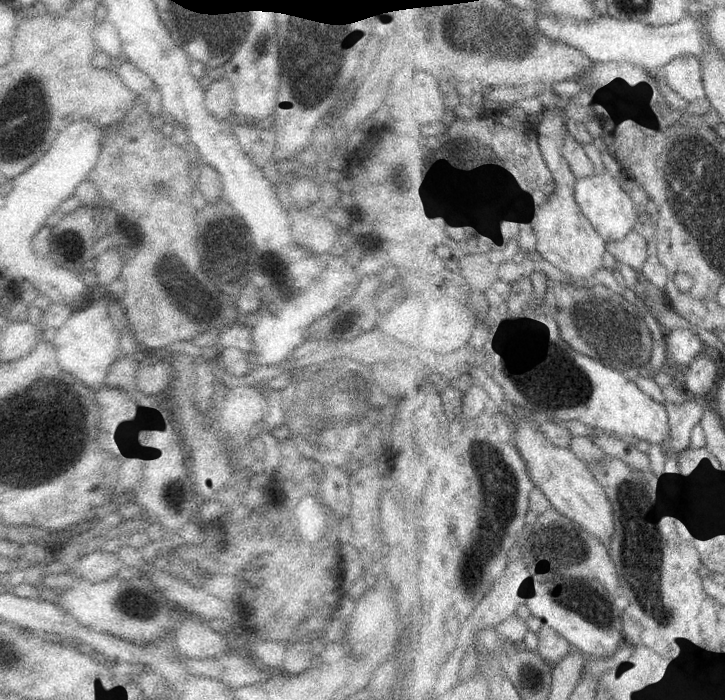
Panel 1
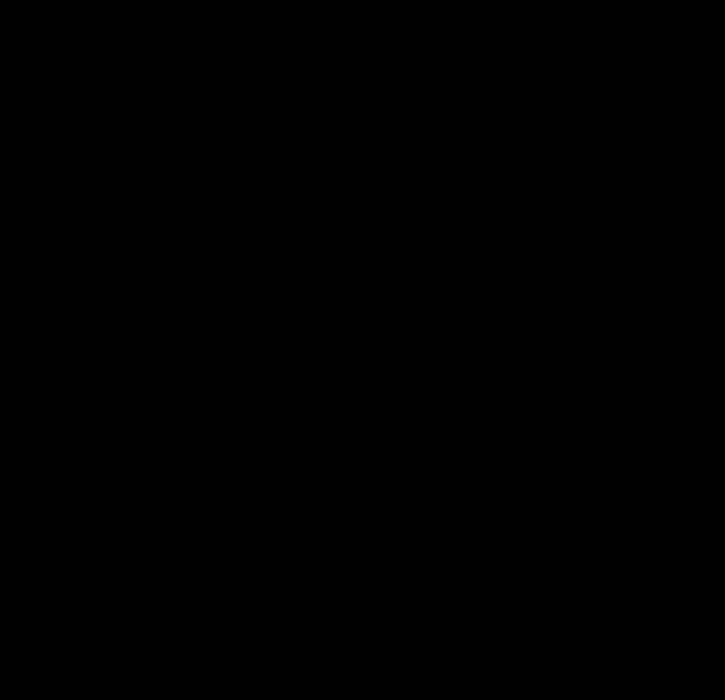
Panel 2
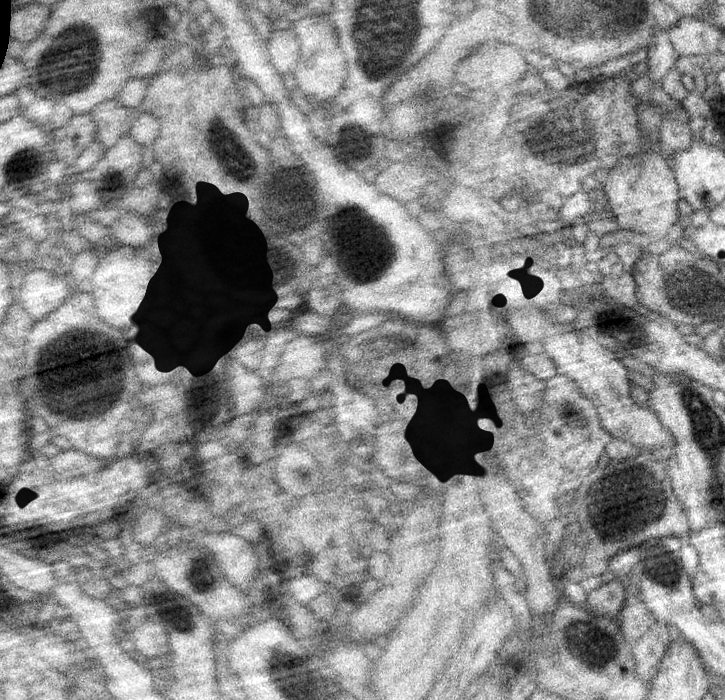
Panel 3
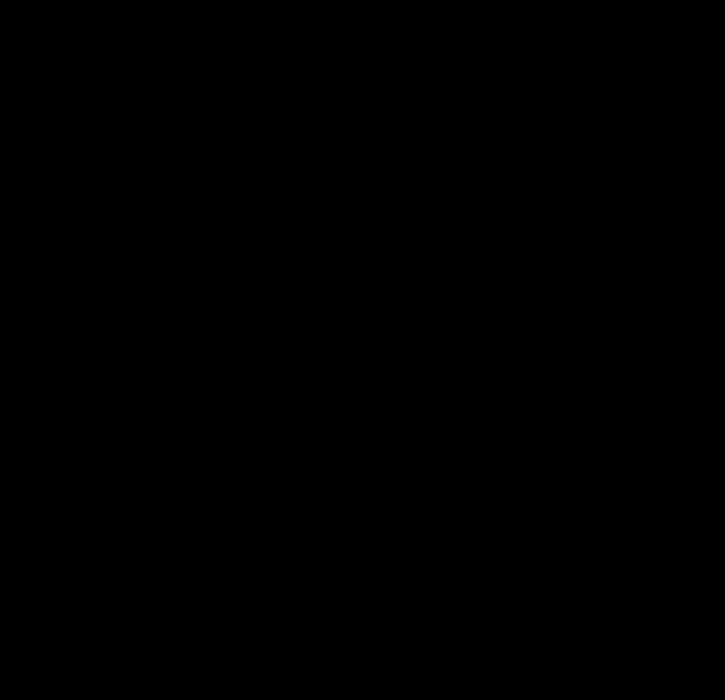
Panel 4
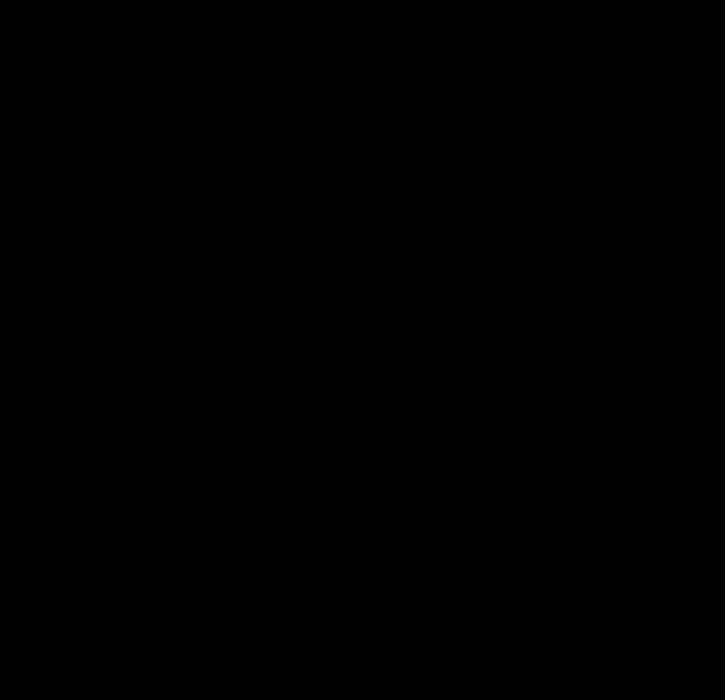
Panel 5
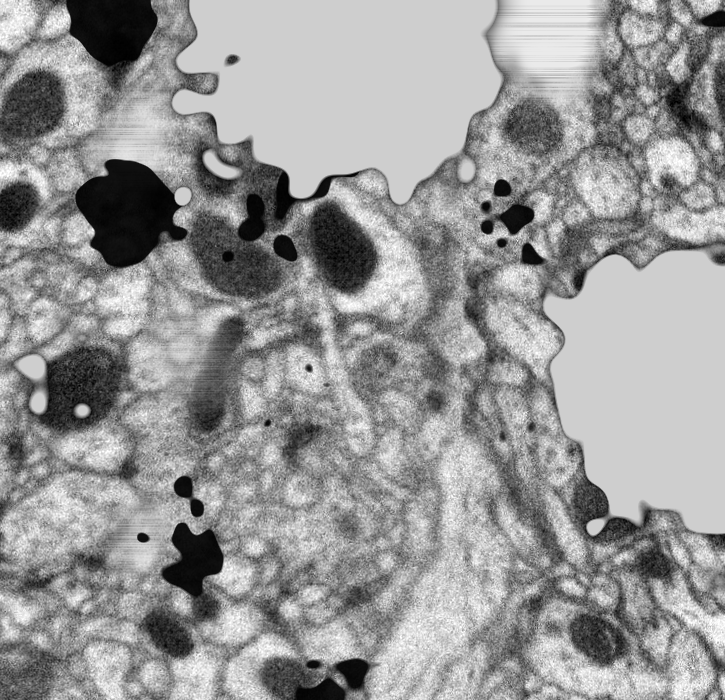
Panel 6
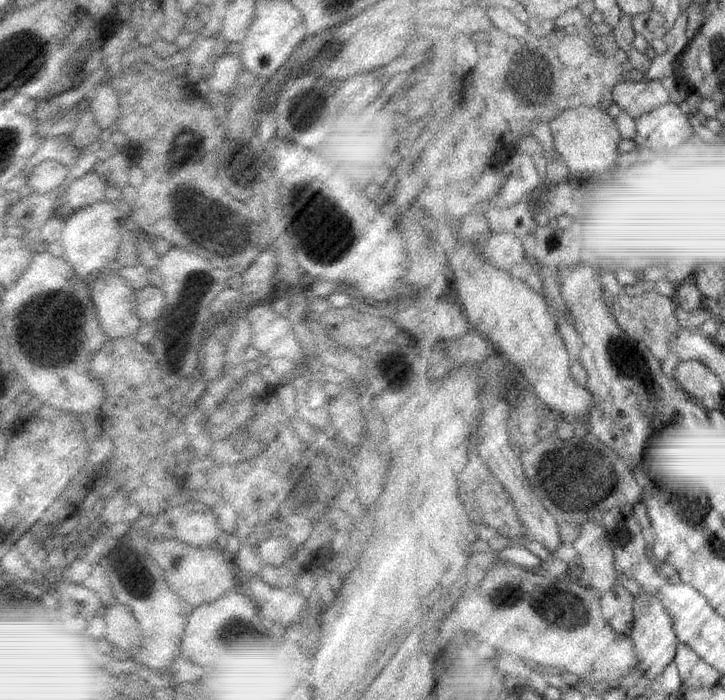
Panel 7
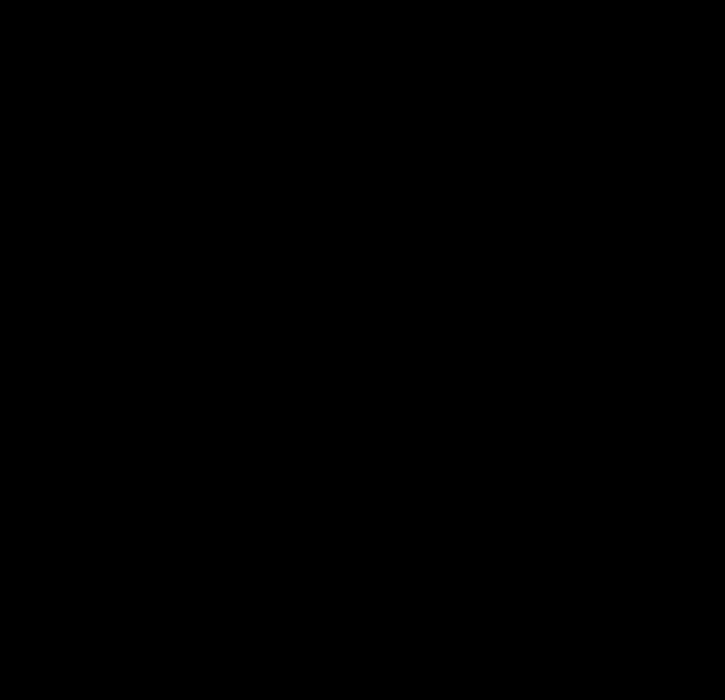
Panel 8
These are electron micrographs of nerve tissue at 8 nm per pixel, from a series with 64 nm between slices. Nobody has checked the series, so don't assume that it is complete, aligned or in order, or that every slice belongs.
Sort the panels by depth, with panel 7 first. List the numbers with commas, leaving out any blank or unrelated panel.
7, 6, 3, 1

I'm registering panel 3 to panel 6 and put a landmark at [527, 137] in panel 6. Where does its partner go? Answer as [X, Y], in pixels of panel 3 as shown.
[561, 144]

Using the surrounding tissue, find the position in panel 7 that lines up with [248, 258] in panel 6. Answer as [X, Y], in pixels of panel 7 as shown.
[219, 218]

